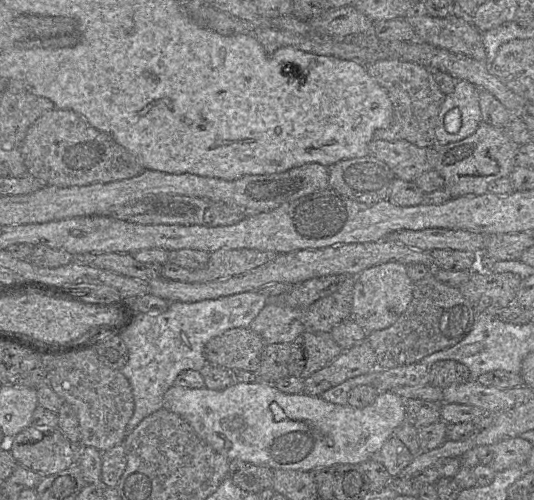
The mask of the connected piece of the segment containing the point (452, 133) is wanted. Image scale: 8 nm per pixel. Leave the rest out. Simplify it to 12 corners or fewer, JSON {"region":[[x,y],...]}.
{"region":[[457,80],[435,129],[437,147],[472,135],[480,89]]}

